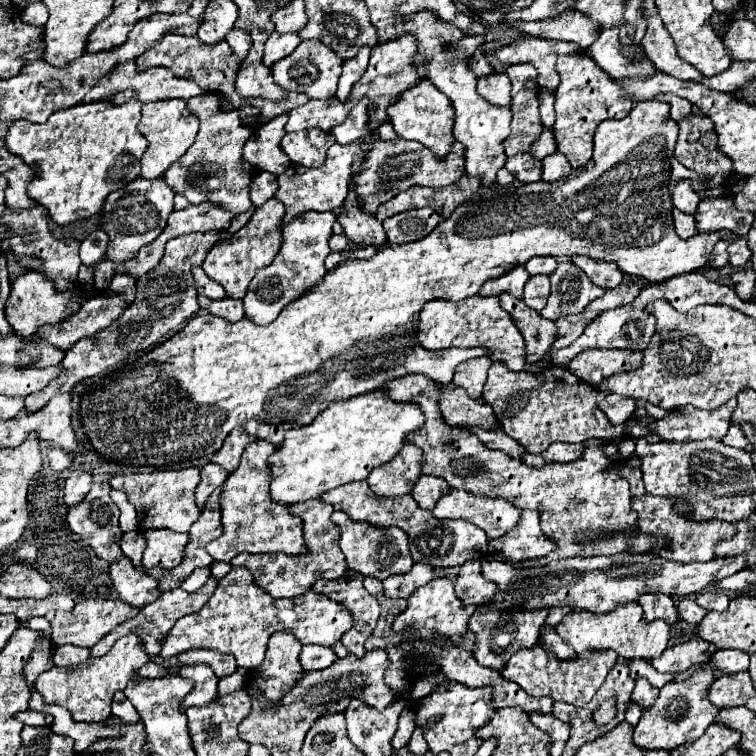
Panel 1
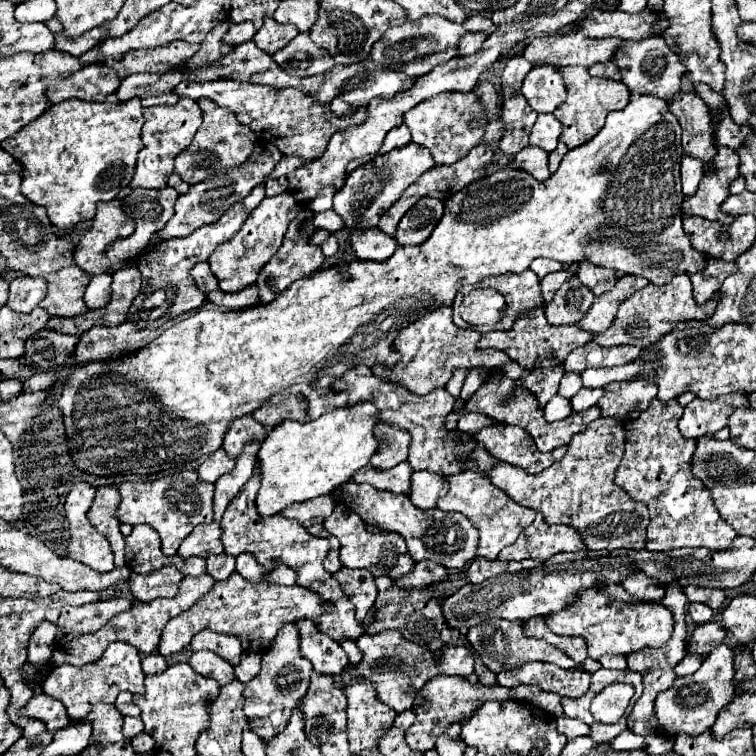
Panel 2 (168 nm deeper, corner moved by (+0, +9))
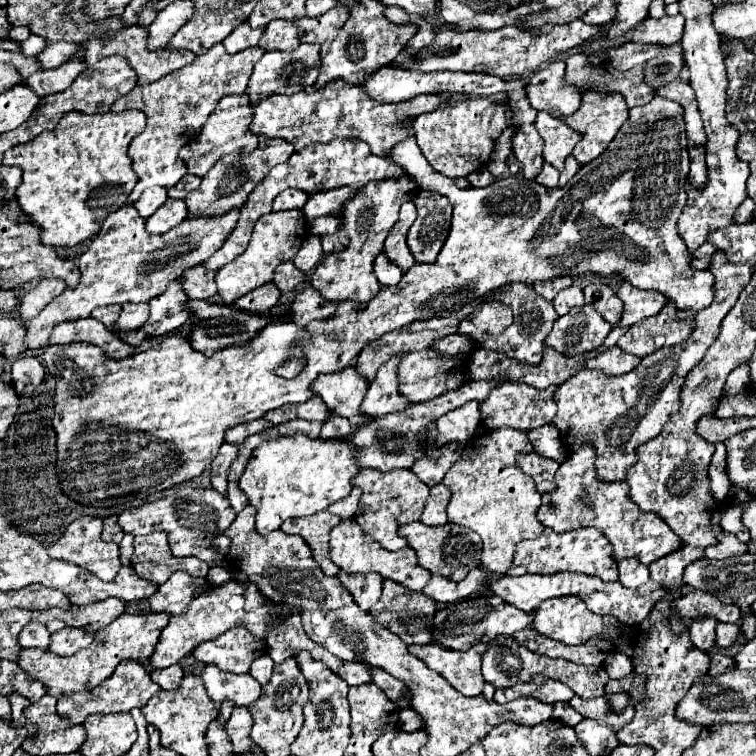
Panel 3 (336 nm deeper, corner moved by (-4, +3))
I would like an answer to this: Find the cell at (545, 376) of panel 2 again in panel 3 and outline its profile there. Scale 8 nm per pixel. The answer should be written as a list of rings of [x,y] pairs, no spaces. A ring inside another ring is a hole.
[[[504,383],[488,395],[488,399],[480,405],[482,411],[482,425],[486,429],[500,429],[500,427],[514,427],[514,429],[538,429],[542,425],[552,423],[556,415],[554,393],[558,385],[550,385],[548,389],[536,389],[526,383]]]

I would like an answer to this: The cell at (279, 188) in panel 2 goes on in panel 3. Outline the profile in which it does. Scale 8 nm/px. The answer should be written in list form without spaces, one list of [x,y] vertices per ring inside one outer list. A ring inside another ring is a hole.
[[[284,189],[276,199],[274,199],[274,211],[282,209],[302,209],[306,203],[308,195],[300,189]]]

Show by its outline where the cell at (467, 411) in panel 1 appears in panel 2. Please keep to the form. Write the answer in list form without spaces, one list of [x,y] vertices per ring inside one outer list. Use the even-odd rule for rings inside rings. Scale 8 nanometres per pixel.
[[[498,425],[498,427],[486,427],[474,435],[476,441],[480,441],[496,459],[512,463],[528,473],[540,473],[546,467],[550,467],[554,461],[562,459],[568,447],[560,447],[550,453],[542,453],[534,447],[532,437],[512,425]]]

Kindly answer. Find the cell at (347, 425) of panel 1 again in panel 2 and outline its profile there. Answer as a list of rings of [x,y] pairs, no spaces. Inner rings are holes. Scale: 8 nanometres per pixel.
[[[358,403],[354,407],[342,407],[324,413],[316,421],[284,421],[270,431],[258,451],[260,463],[260,491],[256,507],[260,517],[280,513],[292,503],[302,503],[328,495],[338,485],[352,479],[354,471],[368,465],[370,457],[378,449],[374,437],[374,423],[378,421],[378,409],[372,403]]]

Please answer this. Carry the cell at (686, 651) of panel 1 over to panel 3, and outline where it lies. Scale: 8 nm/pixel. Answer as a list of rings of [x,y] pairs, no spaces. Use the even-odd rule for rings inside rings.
[[[718,623],[716,625],[716,645],[720,649],[730,647],[738,637],[738,627],[730,625],[730,623]]]

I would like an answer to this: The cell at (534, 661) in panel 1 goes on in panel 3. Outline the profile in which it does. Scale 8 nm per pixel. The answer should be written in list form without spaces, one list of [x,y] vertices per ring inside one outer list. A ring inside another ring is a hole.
[[[534,675],[532,681],[528,683],[520,683],[520,685],[512,685],[508,689],[496,689],[494,699],[498,703],[506,703],[518,697],[534,697],[542,703],[556,703],[556,701],[570,701],[574,697],[572,689],[568,689],[568,685],[544,677],[544,675]]]

